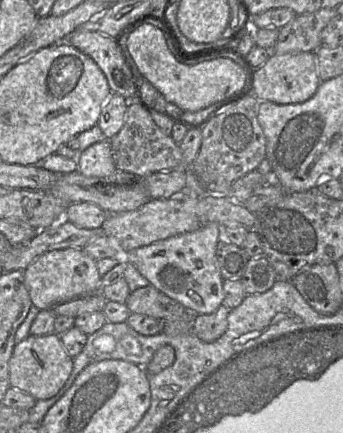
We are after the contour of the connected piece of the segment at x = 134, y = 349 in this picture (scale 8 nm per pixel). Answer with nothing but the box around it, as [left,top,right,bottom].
[58,322,169,396]

